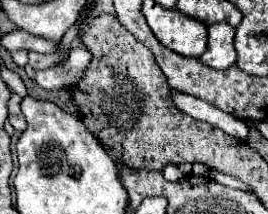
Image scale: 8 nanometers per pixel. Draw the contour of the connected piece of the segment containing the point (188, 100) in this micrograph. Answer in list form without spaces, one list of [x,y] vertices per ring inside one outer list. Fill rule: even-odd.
[[[171,88],[171,98],[173,98],[173,104],[179,110],[183,110],[185,114],[189,114],[191,118],[209,122],[211,126],[227,132],[229,136],[245,140],[245,136],[247,136],[247,124],[241,122],[241,120],[237,120],[235,116],[229,116],[229,114],[221,112],[219,108],[215,108],[213,104],[209,104],[205,100],[199,100],[199,98],[191,96],[191,94],[185,94],[181,90],[175,90],[175,88]]]

